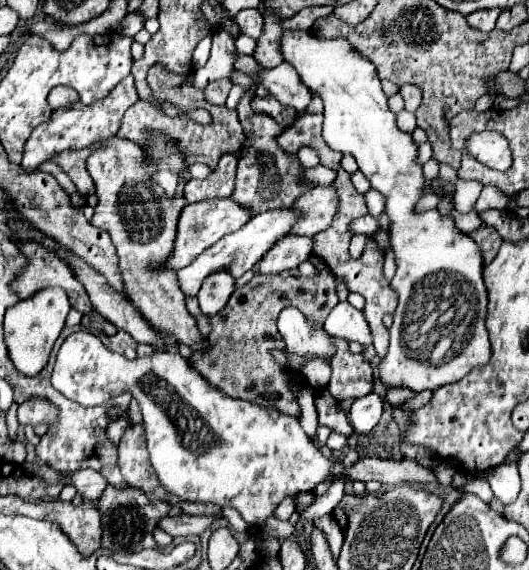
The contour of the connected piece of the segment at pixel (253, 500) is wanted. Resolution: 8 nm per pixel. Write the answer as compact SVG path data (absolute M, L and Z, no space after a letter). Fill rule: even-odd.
M89 331L73 333L65 339L57 353L55 369L51 375L53 387L63 393L67 399L77 401L85 407L95 407L99 403L107 403L123 391L131 391L131 395L139 401L143 413L143 425L147 435L147 449L151 455L153 469L159 477L159 483L173 495L179 495L187 501L215 503L219 507L231 505L249 525L261 525L275 507L287 497L297 495L301 491L313 491L319 483L331 479L351 479L351 481L379 481L383 485L399 485L417 481L417 483L437 483L431 469L419 465L413 459L377 459L363 457L351 467L345 467L341 459L331 461L311 443L311 439L301 429L299 421L291 415L285 415L277 409L265 409L255 403L247 403L241 399L233 399L207 383L203 375L193 369L179 353L155 351L151 357L137 357L133 361L125 359L119 353L109 351L101 339Z

